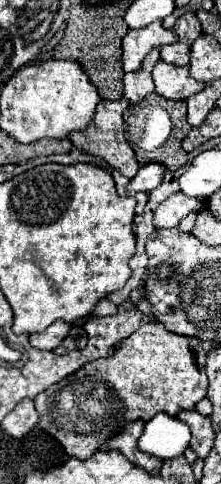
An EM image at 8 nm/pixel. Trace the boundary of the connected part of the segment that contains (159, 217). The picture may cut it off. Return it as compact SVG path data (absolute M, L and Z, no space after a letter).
M181 191L167 197L155 211L155 227L157 229L171 229L171 227L177 227L179 221L189 215L191 211L201 211L205 207L205 199L199 199L199 197L189 197L189 195L183 195Z

